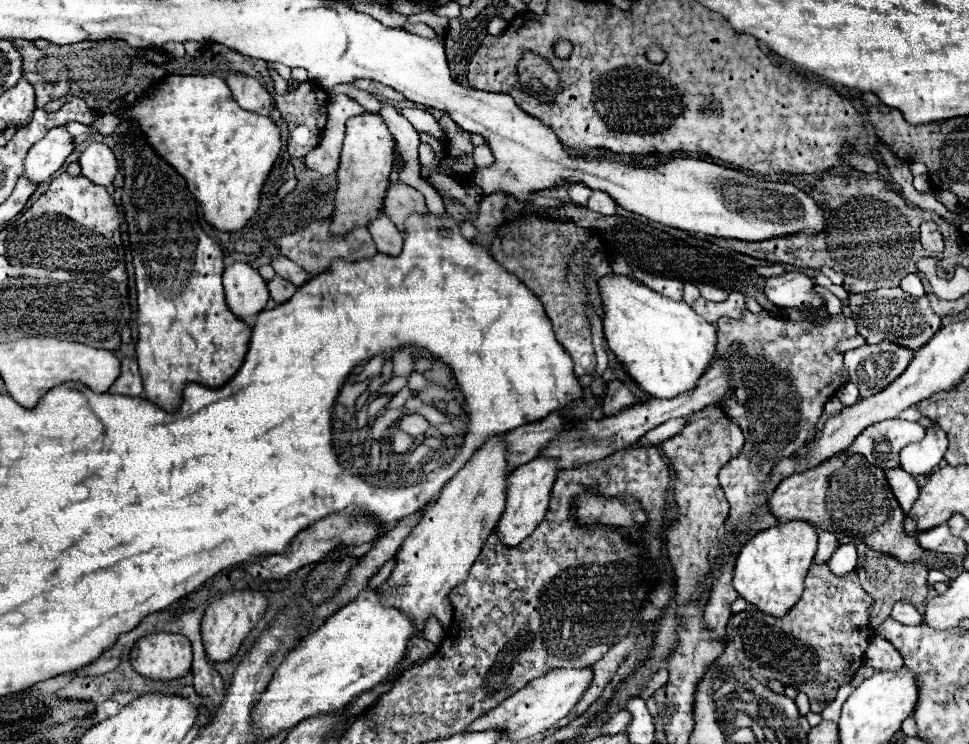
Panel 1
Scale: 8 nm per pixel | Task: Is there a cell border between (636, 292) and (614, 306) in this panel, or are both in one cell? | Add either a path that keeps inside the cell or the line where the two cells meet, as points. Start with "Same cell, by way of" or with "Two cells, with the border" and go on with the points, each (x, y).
Same cell, by way of (613, 303)

